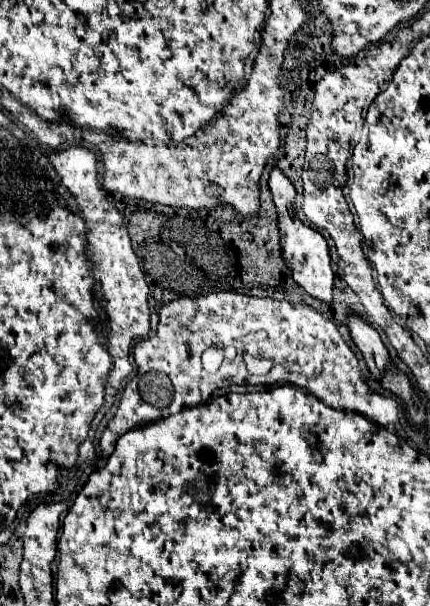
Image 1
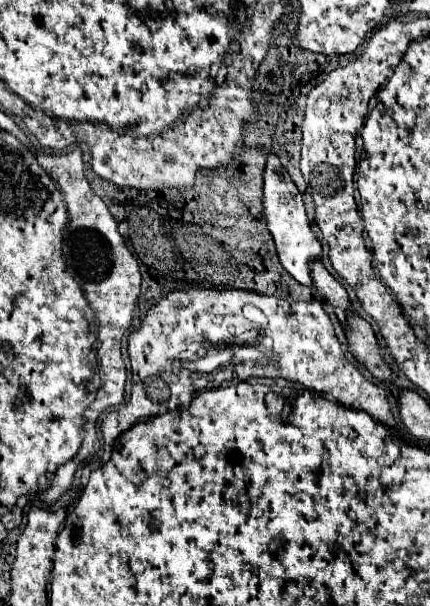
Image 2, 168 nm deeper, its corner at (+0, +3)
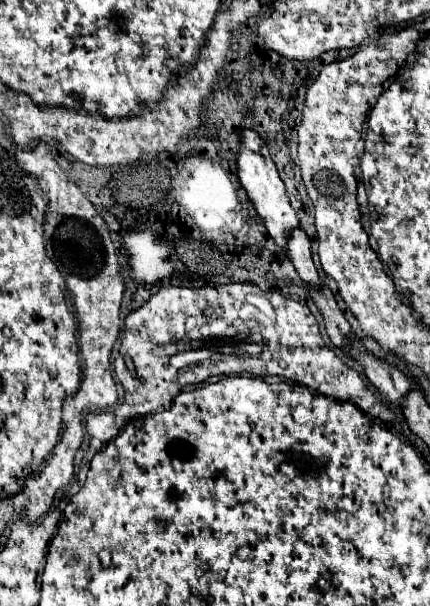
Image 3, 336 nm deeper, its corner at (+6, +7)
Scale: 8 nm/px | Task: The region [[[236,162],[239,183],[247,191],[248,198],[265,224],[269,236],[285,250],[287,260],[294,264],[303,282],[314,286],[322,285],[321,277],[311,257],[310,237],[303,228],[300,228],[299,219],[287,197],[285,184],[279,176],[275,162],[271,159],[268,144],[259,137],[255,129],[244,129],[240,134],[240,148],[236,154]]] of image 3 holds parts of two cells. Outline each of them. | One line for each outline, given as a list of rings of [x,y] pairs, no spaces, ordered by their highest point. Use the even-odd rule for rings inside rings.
[[[244,129],[240,134],[240,148],[236,154],[237,177],[257,214],[261,217],[267,233],[282,249],[286,249],[291,230],[300,227],[296,212],[291,207],[286,194],[285,184],[281,180],[275,162],[271,159],[268,144],[259,137],[255,129]]]
[[[296,227],[289,234],[285,249],[286,257],[294,264],[296,272],[303,282],[314,286],[322,285],[321,277],[313,264],[313,257],[311,257],[311,244],[310,237],[305,230]]]

